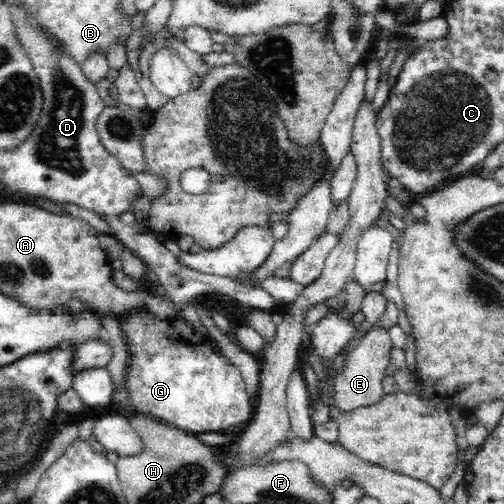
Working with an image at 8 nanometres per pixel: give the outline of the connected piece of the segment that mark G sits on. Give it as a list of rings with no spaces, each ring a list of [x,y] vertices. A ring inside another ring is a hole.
[[[142,310],[130,312],[120,321],[120,328],[124,332],[126,344],[128,344],[128,382],[127,390],[130,392],[135,410],[140,413],[150,414],[164,423],[178,427],[188,433],[217,432],[227,433],[233,426],[247,423],[252,412],[248,406],[248,392],[246,383],[242,380],[238,368],[234,368],[230,362],[226,362],[222,356],[214,354],[212,344],[204,338],[194,334],[192,326],[184,320],[154,320],[146,318]]]

